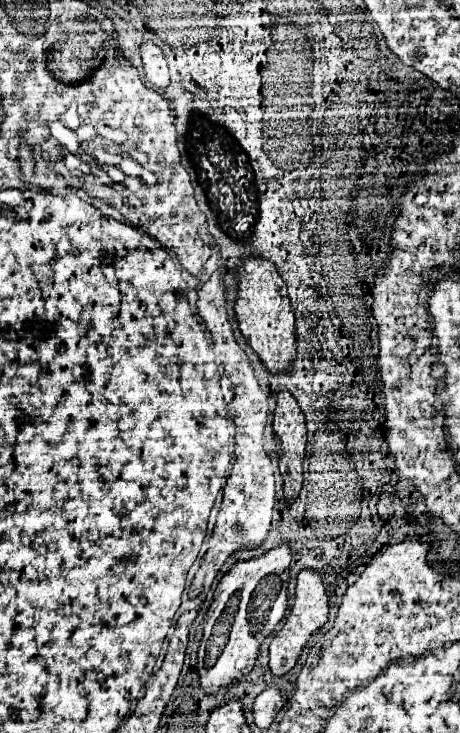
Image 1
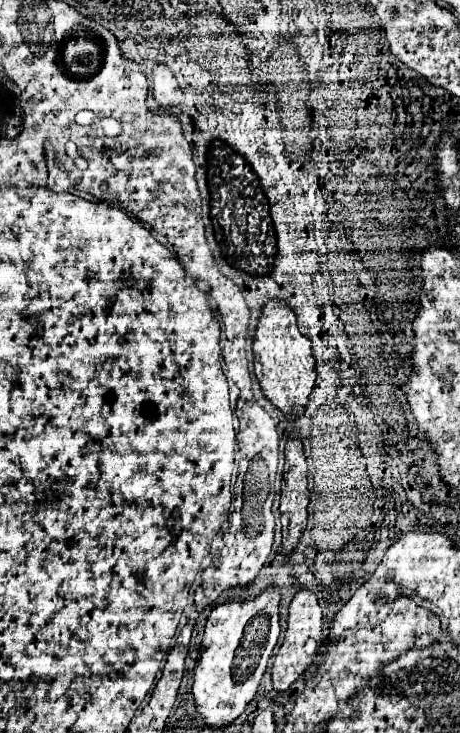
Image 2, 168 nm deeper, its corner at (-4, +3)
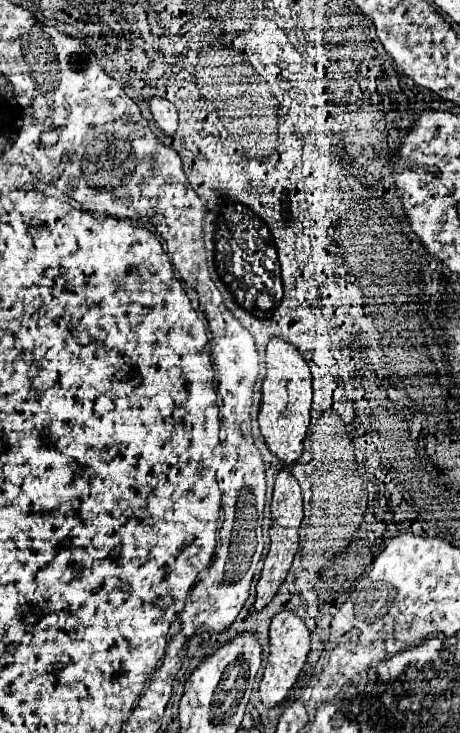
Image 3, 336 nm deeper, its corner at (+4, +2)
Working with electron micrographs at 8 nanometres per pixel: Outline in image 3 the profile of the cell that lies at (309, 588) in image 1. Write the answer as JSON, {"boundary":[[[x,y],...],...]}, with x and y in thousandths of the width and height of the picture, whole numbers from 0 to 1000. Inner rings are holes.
{"boundary":[[[635,832],[604,835],[587,851],[587,892],[583,892],[583,906],[574,911],[574,922],[565,930],[565,955],[574,958],[578,966],[591,966],[622,952],[626,941],[639,936],[665,903],[670,887],[674,887],[674,859],[665,857],[661,843],[652,843]]]}

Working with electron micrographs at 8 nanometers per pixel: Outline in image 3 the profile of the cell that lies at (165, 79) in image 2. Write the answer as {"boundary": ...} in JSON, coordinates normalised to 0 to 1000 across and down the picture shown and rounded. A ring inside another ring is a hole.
{"boundary":[[[343,131],[326,134],[322,142],[326,142],[326,153],[330,153],[339,169],[361,183],[374,183],[383,177],[383,172],[387,172],[387,150],[383,150],[383,145],[374,139],[365,139],[361,134],[343,134]]]}

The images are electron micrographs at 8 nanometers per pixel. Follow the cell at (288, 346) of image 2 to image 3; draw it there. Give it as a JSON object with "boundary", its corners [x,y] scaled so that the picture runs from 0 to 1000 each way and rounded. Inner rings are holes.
{"boundary":[[[591,458],[578,472],[578,516],[570,521],[570,551],[561,576],[583,611],[604,622],[609,633],[635,633],[657,619],[657,600],[674,578],[678,510],[657,480],[613,458]]]}

